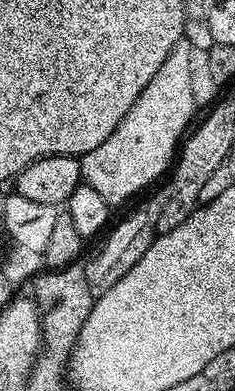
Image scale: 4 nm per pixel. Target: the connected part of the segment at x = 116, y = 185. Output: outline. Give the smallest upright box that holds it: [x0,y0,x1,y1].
[81,49,196,204]

